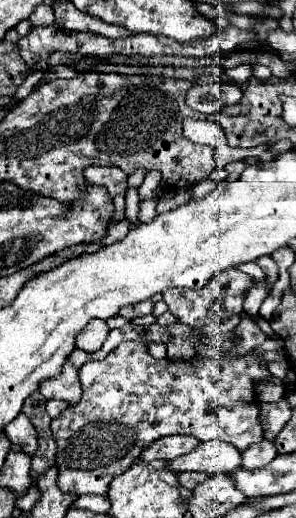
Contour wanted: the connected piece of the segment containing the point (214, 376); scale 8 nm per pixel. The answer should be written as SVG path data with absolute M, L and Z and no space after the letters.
M139 340L121 342L105 360L87 362L81 368L81 400L75 406L63 410L63 414L59 414L59 418L53 418L51 422L51 432L57 442L59 488L63 492L73 492L77 496L107 494L111 480L117 474L123 474L123 470L129 470L133 462L139 458L139 452L161 436L189 434L199 438L201 442L223 440L233 444L241 452L247 450L251 444L263 440L255 384L265 376L271 376L269 370L259 366L253 354L235 360L209 360L203 356L195 356L193 360L171 362L167 358L155 360L147 352L147 346Z

